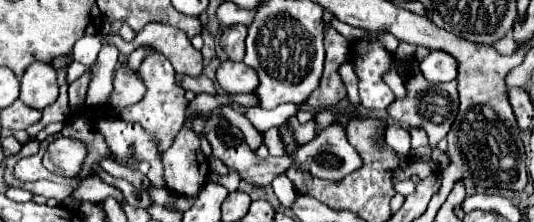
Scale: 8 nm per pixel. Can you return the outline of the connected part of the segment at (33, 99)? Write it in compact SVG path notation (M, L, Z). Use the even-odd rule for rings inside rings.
M33 61L21 77L19 99L33 109L45 109L47 105L55 103L57 95L59 95L59 85L55 67L47 65L45 61Z

